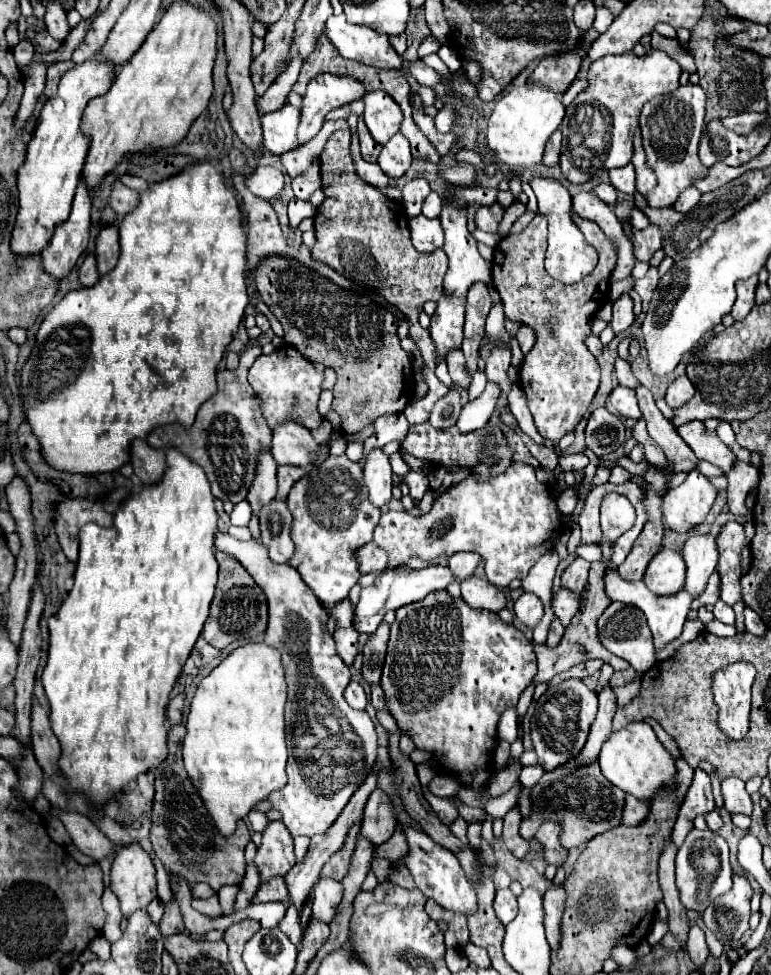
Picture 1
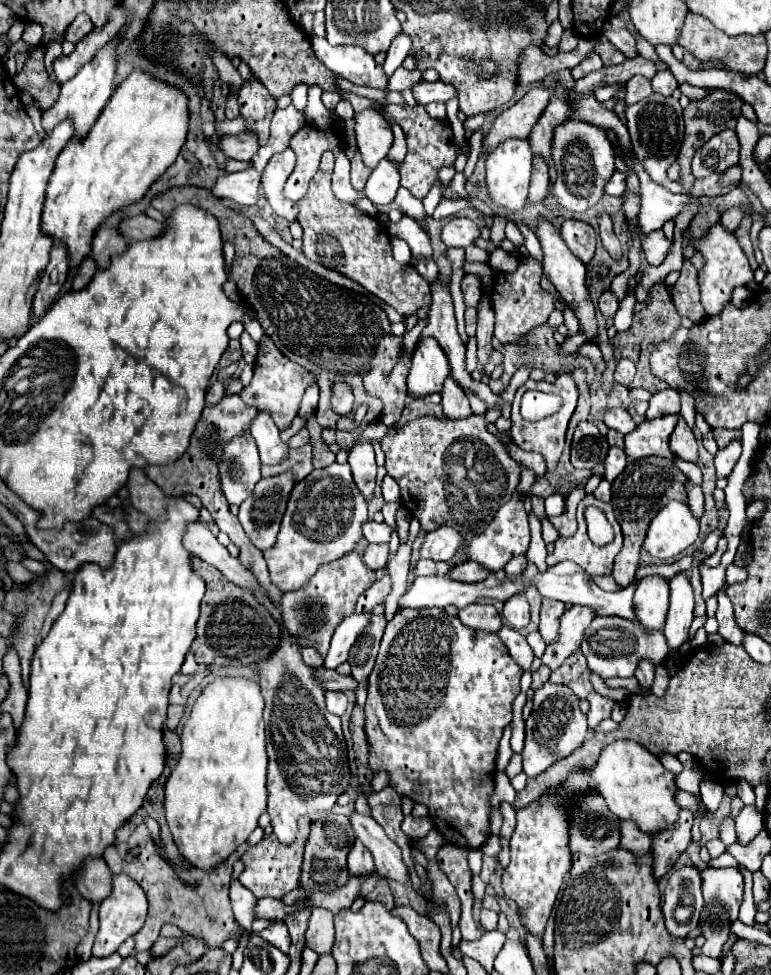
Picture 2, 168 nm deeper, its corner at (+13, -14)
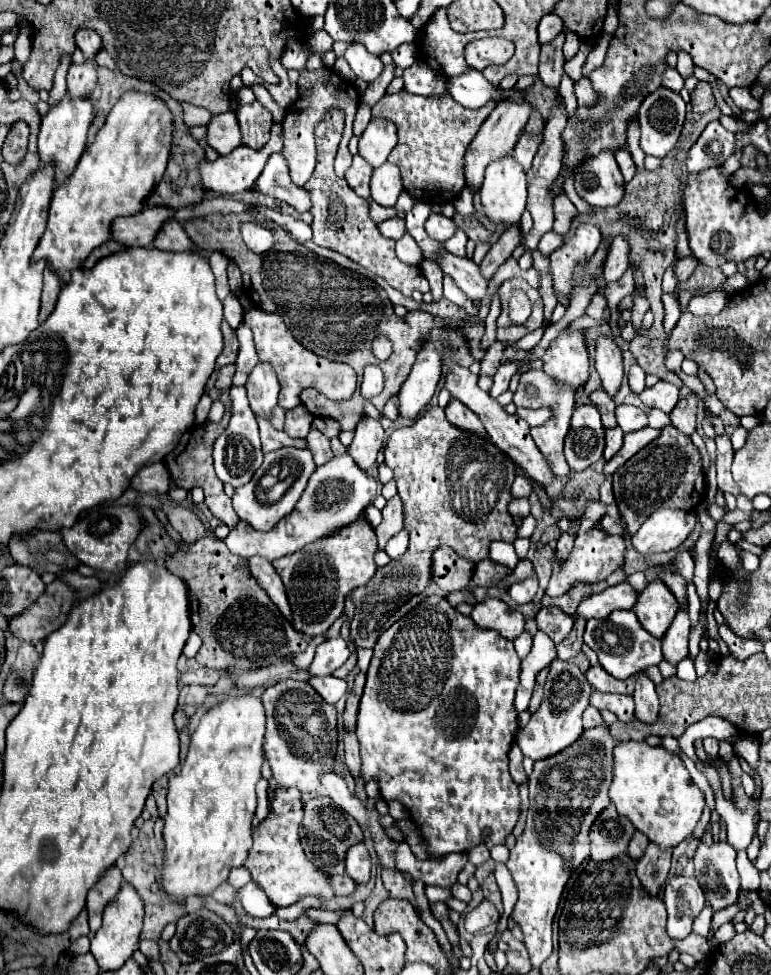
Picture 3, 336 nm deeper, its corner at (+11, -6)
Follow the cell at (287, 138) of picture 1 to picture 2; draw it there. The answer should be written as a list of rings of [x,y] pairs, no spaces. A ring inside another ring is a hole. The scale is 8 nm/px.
[[[242,132],[242,134],[236,134],[236,136],[222,136],[218,148],[228,158],[250,162],[252,156],[258,152],[260,144],[258,144],[258,136],[254,132]]]

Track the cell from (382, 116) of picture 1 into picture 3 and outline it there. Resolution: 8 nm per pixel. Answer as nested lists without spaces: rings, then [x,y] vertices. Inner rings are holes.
[[[370,120],[368,128],[360,136],[358,142],[358,154],[372,166],[378,168],[386,162],[388,154],[396,146],[396,128],[390,124],[390,120]]]

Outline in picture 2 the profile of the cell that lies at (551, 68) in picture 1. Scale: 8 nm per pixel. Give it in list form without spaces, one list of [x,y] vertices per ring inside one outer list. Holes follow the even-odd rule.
[[[542,86],[530,88],[522,100],[518,100],[512,108],[504,110],[494,120],[486,136],[486,152],[490,152],[496,144],[500,144],[500,140],[506,140],[508,136],[528,136],[532,126],[546,110],[550,98],[552,98],[550,90]]]

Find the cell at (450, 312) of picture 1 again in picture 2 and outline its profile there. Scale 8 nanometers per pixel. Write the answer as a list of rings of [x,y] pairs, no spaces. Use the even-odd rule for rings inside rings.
[[[422,338],[412,356],[412,368],[408,374],[408,392],[414,398],[422,398],[442,390],[442,382],[450,376],[448,358],[436,338]]]

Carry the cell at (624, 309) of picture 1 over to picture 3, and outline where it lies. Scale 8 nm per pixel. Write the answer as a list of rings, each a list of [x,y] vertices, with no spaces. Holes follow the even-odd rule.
[[[618,234],[618,236],[612,240],[610,254],[608,254],[606,264],[604,264],[604,280],[606,280],[606,282],[616,282],[616,280],[622,278],[622,274],[624,274],[624,272],[628,270],[628,266],[630,266],[628,254],[630,254],[628,238],[626,238],[624,234]]]

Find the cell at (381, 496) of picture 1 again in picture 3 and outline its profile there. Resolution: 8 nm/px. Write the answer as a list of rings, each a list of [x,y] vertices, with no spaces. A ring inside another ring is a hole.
[[[364,416],[356,426],[356,436],[354,442],[348,446],[348,454],[362,470],[368,470],[372,464],[376,464],[376,456],[382,444],[384,444],[384,428],[380,420]]]

